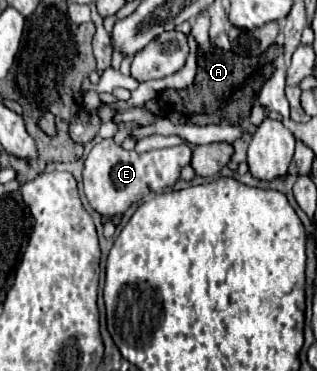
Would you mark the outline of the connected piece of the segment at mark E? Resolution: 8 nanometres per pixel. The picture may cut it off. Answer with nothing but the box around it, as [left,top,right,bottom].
[84,139,192,217]

